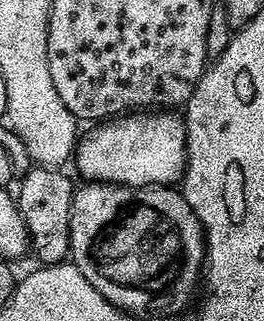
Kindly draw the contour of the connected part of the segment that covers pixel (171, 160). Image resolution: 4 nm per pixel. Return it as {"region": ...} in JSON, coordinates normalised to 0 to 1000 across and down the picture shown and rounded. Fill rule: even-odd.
{"region":[[[564,343],[545,355],[489,355],[470,368],[432,368],[409,380],[386,383],[356,411],[337,411],[303,427],[292,470],[284,477],[284,514],[307,533],[311,564],[348,567],[356,573],[447,573],[470,586],[636,586],[644,579],[670,579],[689,570],[701,523],[723,505],[723,427],[716,421],[716,405],[697,371],[686,374],[667,346],[655,343]]]}

